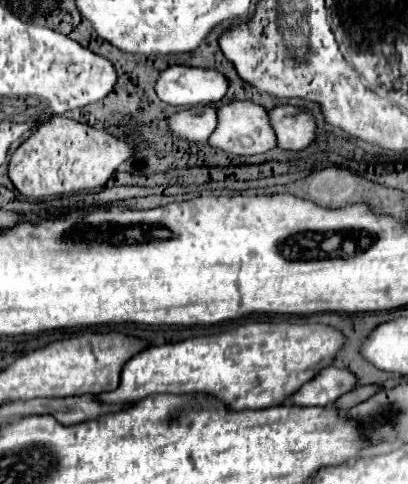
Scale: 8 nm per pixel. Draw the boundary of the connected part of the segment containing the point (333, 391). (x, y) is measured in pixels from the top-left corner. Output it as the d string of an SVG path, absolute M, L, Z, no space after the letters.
M326 367L300 391L296 391L290 401L300 407L332 405L336 399L340 399L340 395L352 391L356 383L358 383L356 375L352 375L348 369Z

